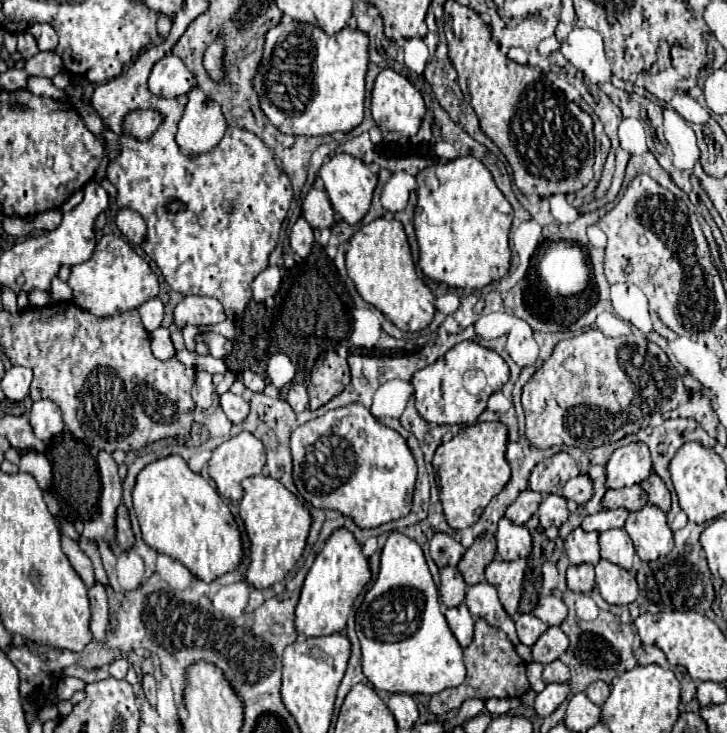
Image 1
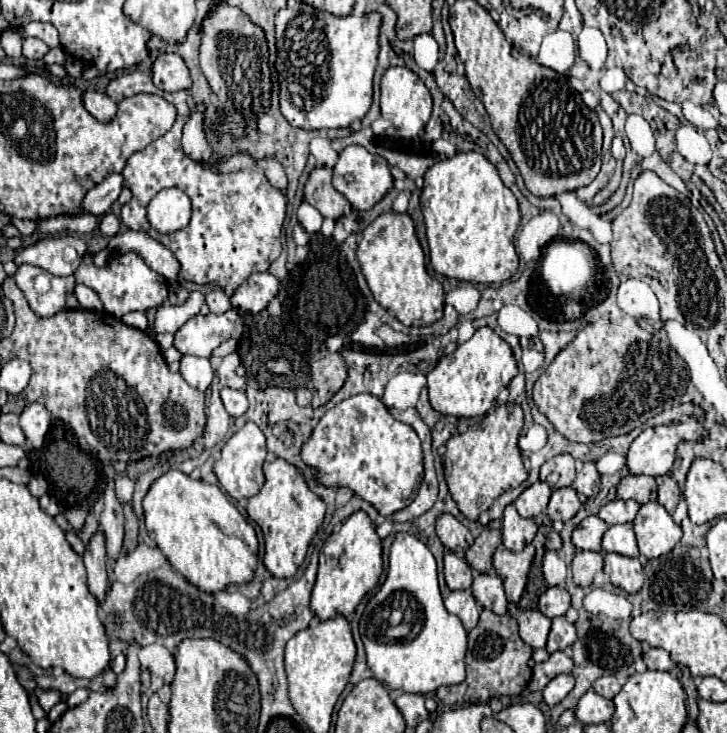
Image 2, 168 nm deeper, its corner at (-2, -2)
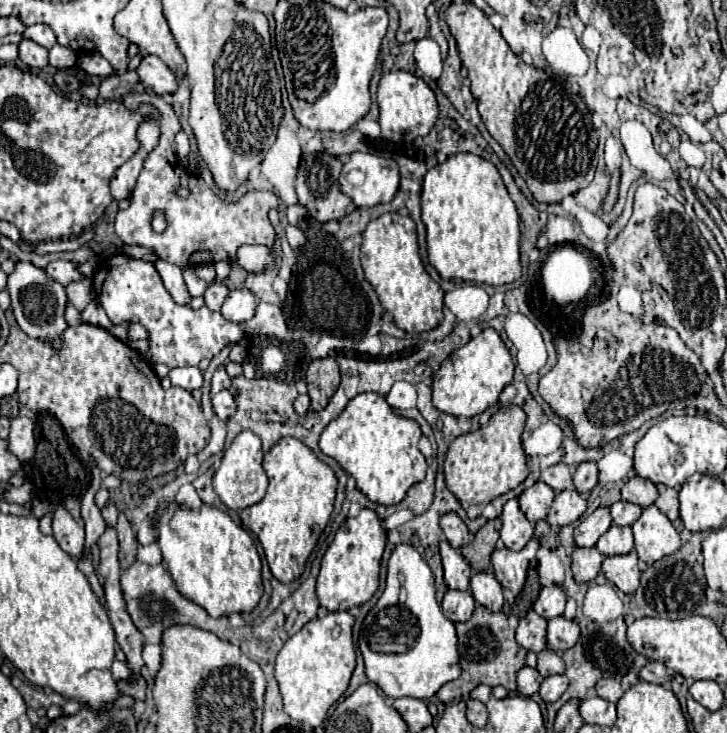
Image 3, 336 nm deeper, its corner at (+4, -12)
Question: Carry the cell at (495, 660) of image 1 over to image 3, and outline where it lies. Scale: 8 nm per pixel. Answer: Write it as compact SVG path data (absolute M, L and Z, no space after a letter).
M476 606L472 618L468 622L456 624L458 632L458 652L460 652L460 666L462 674L444 684L436 696L440 702L450 704L460 698L468 698L468 694L478 686L478 684L488 684L488 686L504 686L508 692L516 692L516 674L522 666L526 666L526 652L516 644L514 630L508 626L508 620L502 612L488 612L484 606Z

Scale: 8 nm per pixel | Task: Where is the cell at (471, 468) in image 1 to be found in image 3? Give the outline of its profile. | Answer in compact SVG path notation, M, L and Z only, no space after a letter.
M502 406L486 426L458 436L446 454L444 476L448 490L460 500L468 518L482 514L482 508L496 496L516 488L528 476L526 452L522 448L522 430L526 414L520 406Z

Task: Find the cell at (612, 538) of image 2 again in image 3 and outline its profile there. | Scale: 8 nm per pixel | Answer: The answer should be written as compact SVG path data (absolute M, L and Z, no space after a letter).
M612 524L596 542L596 548L602 556L616 556L616 554L628 554L634 550L634 538L630 526L616 526Z

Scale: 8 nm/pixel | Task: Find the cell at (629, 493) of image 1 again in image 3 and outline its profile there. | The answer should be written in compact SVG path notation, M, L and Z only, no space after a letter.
M632 476L626 486L622 488L622 500L640 504L640 506L650 506L658 498L658 488L650 480L644 480L640 476Z

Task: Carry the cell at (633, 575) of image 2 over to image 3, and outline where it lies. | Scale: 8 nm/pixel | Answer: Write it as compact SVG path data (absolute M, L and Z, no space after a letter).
M636 552L608 556L602 562L604 576L616 584L624 594L634 594L640 584L640 568L638 568L638 556Z

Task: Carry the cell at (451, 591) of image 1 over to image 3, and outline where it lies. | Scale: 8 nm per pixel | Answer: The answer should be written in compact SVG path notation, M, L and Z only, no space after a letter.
M446 540L440 542L440 554L444 564L444 580L452 590L468 590L472 568L460 554L460 550L452 548Z

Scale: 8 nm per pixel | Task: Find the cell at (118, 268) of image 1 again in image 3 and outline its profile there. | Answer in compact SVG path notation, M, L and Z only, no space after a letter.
M116 254L102 264L92 284L100 304L114 324L140 322L146 328L150 348L144 356L152 364L162 362L168 368L198 366L202 358L212 358L226 344L238 342L244 336L242 326L232 324L220 312L210 312L206 306L202 306L200 310L178 306L164 288L160 274L156 272L156 266L152 262Z

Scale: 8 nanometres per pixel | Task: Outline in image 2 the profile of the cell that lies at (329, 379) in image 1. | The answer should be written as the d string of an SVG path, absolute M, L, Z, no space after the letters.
M324 352L322 356L314 358L310 374L314 386L312 408L318 408L324 406L344 386L348 378L348 368L338 352Z

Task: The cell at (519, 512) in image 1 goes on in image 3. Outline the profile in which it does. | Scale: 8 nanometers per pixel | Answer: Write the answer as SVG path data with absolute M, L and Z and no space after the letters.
M538 480L534 486L526 488L520 494L520 508L528 516L530 522L538 522L548 516L548 510L552 506L554 496L556 496L556 492L548 484Z

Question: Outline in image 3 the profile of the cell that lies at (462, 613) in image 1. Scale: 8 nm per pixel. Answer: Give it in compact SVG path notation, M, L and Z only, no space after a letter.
M448 590L444 594L444 600L442 600L442 612L448 620L452 622L466 622L470 620L472 612L474 612L474 598L468 590L460 592L460 590Z

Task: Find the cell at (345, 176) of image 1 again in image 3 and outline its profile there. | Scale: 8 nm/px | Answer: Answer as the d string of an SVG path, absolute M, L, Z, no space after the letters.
M354 152L348 156L342 174L340 174L340 188L348 194L358 208L370 208L376 204L390 202L398 188L400 188L400 172L398 164L392 158L377 155L376 153Z

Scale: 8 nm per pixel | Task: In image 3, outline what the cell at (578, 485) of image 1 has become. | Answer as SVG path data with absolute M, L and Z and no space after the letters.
M582 462L574 472L574 486L580 494L588 494L598 484L596 462Z

